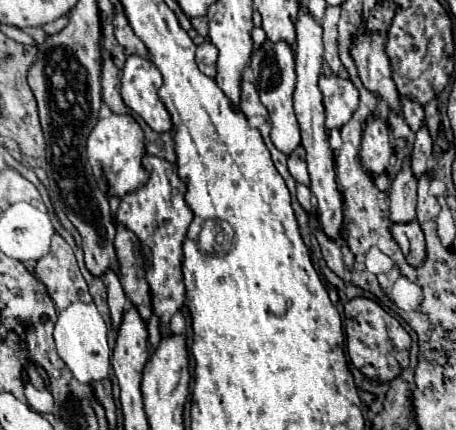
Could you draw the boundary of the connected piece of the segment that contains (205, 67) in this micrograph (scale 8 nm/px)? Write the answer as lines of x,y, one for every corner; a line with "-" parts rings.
203,43
197,47
197,65
207,77
217,75
217,49
213,43

